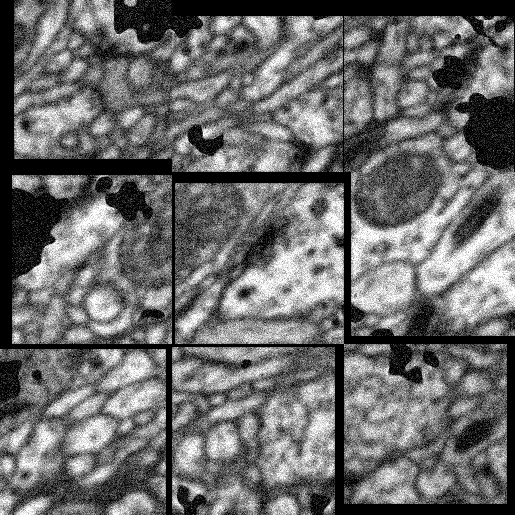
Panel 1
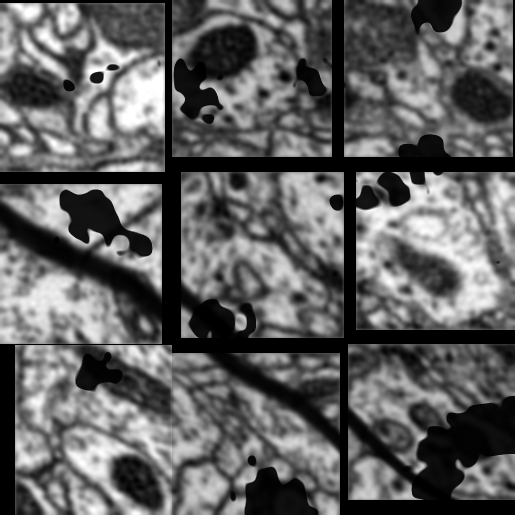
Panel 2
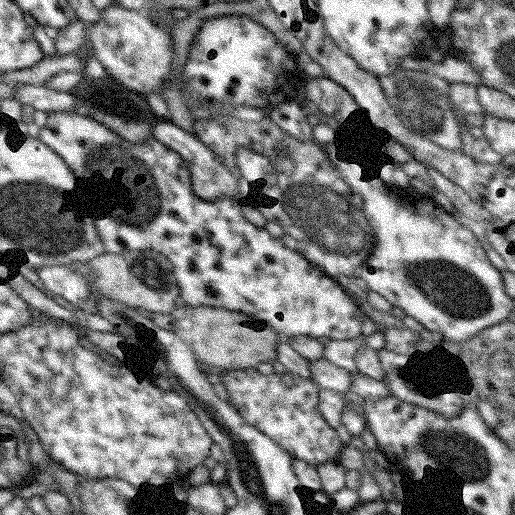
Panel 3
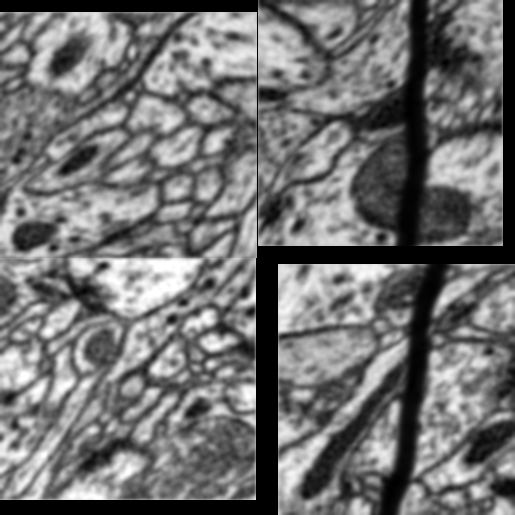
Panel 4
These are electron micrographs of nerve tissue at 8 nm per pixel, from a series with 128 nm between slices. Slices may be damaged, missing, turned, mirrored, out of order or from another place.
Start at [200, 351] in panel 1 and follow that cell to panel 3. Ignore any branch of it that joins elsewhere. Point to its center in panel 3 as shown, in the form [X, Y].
[221, 338]

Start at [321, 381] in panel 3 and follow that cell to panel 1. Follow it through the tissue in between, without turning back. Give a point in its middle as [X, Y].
[153, 393]

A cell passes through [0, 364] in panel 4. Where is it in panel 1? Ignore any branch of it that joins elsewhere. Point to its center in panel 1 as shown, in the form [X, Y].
[36, 133]

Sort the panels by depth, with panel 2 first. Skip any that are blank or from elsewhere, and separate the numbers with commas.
2, 3, 4, 1

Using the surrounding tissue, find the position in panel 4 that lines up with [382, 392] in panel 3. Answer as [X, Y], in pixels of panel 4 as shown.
[136, 164]

